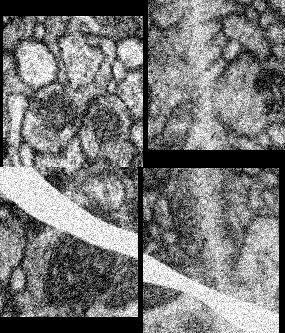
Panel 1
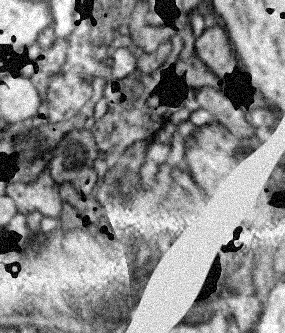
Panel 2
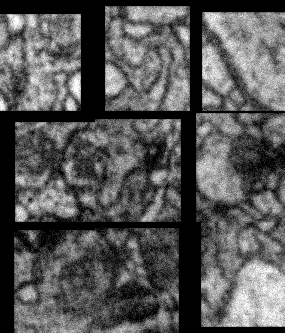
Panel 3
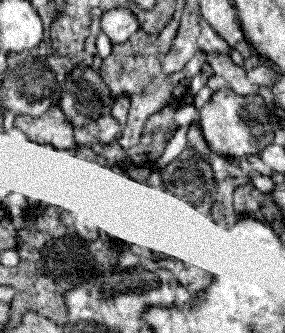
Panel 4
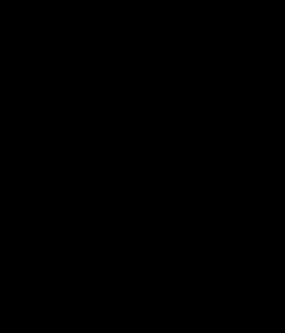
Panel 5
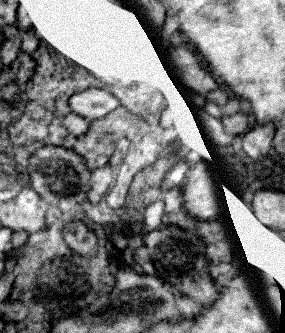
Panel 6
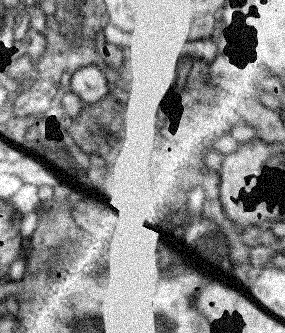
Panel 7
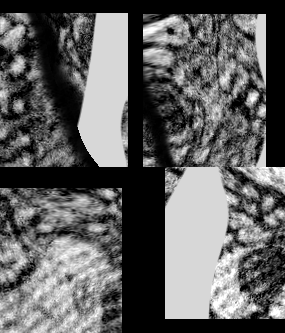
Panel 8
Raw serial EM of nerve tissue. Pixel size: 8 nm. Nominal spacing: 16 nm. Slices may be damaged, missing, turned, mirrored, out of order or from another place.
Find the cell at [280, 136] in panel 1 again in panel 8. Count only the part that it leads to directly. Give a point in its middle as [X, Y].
[281, 310]

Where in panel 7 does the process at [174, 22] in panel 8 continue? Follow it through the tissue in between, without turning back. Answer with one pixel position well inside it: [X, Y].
[91, 85]

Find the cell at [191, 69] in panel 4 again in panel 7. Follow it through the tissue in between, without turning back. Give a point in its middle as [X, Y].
[105, 132]

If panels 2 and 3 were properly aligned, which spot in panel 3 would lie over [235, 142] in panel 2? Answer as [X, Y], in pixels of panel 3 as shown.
[230, 143]

